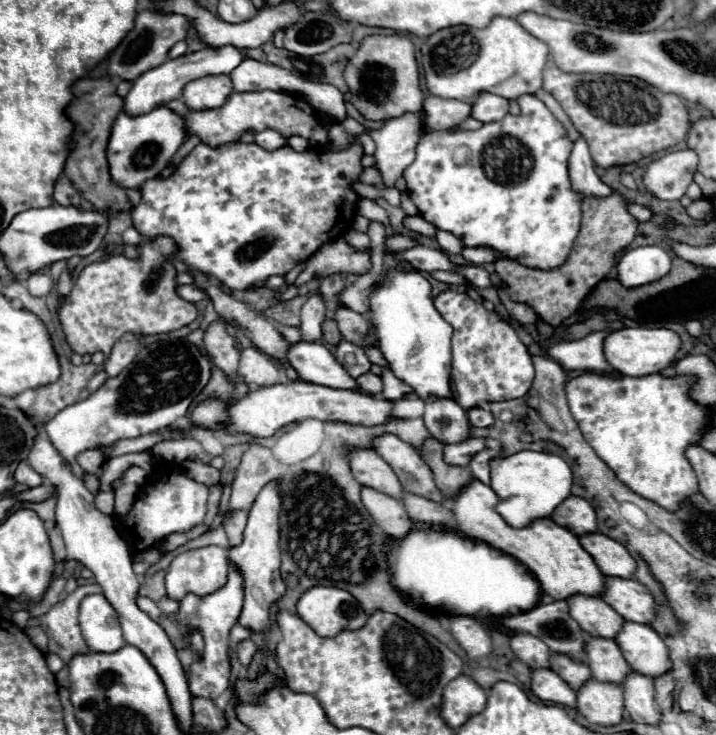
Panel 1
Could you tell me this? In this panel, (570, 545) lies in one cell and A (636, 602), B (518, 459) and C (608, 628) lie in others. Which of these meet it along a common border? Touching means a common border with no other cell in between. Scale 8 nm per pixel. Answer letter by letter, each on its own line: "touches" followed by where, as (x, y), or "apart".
A: touches (604, 586)
B: touches (504, 518)
C: touches (584, 595)

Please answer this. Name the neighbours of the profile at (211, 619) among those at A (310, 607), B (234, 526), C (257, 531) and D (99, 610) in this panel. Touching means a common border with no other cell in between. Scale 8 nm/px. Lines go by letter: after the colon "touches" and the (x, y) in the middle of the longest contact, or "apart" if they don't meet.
A: apart
B: apart
C: touches (242, 586)
D: apart

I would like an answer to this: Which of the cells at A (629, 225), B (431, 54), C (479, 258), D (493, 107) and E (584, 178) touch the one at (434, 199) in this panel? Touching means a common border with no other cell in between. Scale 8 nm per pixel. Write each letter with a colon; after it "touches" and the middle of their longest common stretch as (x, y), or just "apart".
A: touches (567, 255)
B: touches (524, 94)
C: touches (483, 246)
D: touches (496, 120)
E: touches (568, 173)

